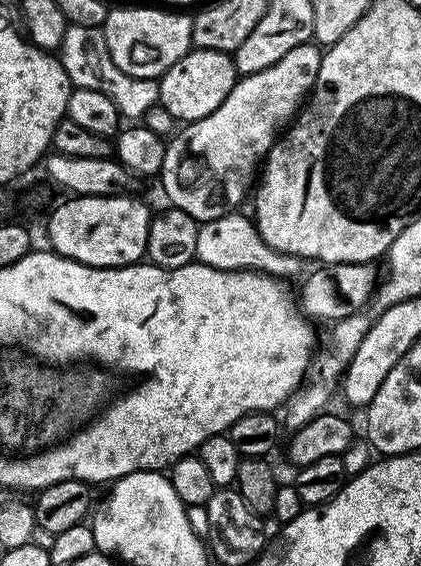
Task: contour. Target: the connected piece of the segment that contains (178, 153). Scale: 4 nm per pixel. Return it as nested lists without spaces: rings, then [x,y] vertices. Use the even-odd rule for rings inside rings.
[[[307,43],[300,47],[292,47],[284,59],[272,63],[259,73],[245,74],[241,79],[235,81],[228,99],[212,111],[212,115],[204,115],[204,119],[191,121],[185,126],[186,129],[175,132],[169,138],[162,164],[160,180],[162,189],[171,206],[196,219],[199,223],[220,219],[224,215],[235,212],[238,205],[251,192],[256,181],[256,174],[260,166],[265,162],[267,153],[278,140],[280,134],[293,122],[303,108],[304,102],[309,98],[313,89],[320,63],[322,62],[323,50],[317,44]]]

